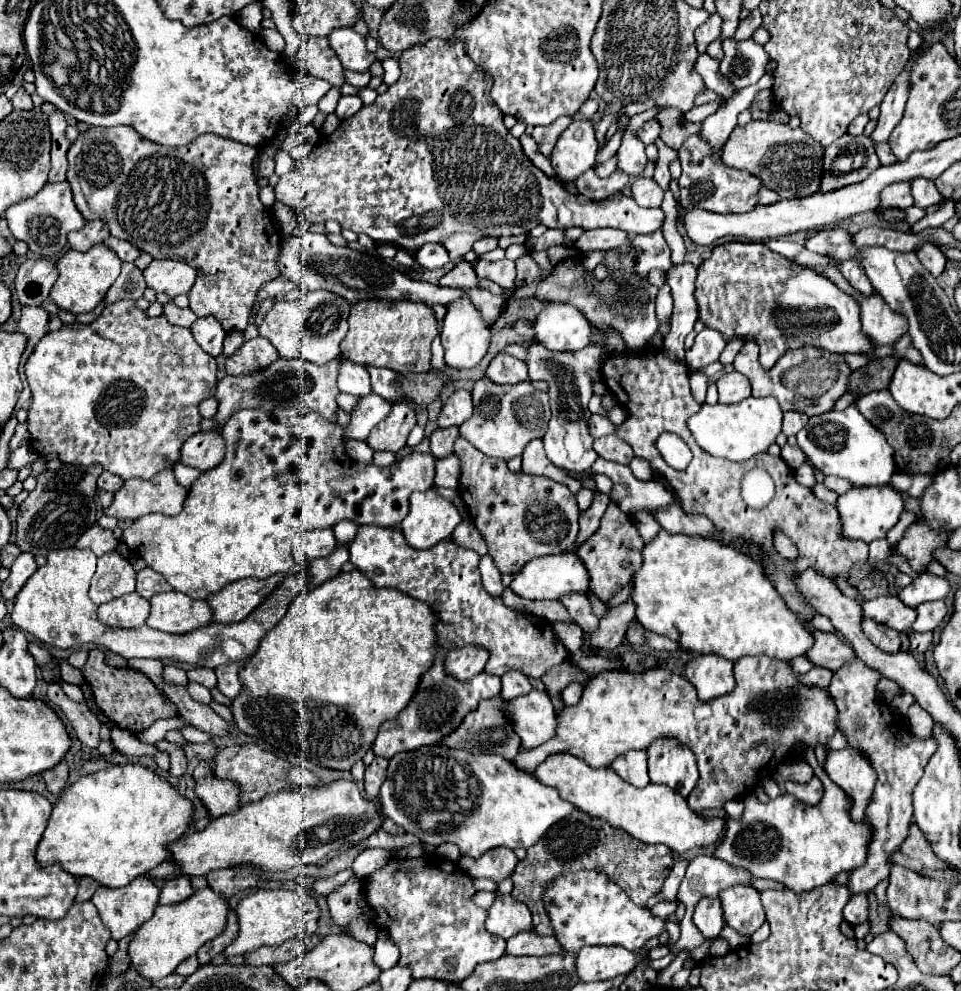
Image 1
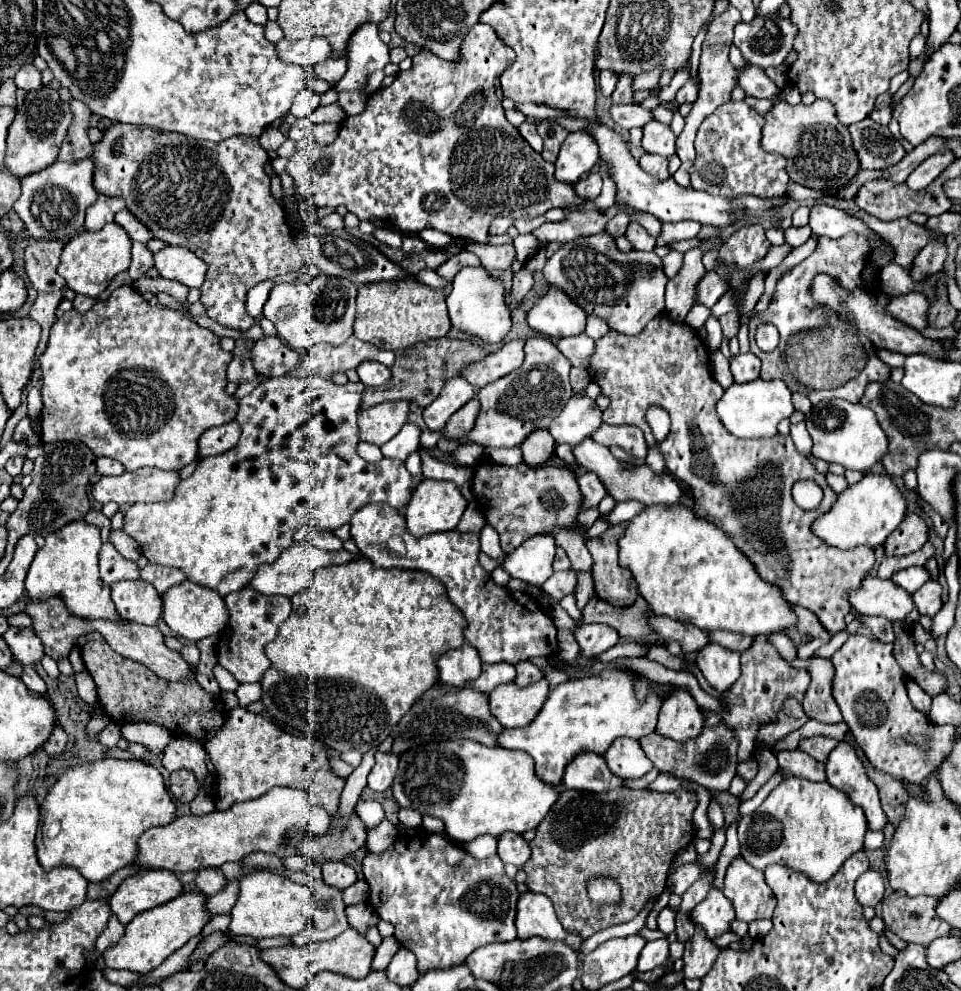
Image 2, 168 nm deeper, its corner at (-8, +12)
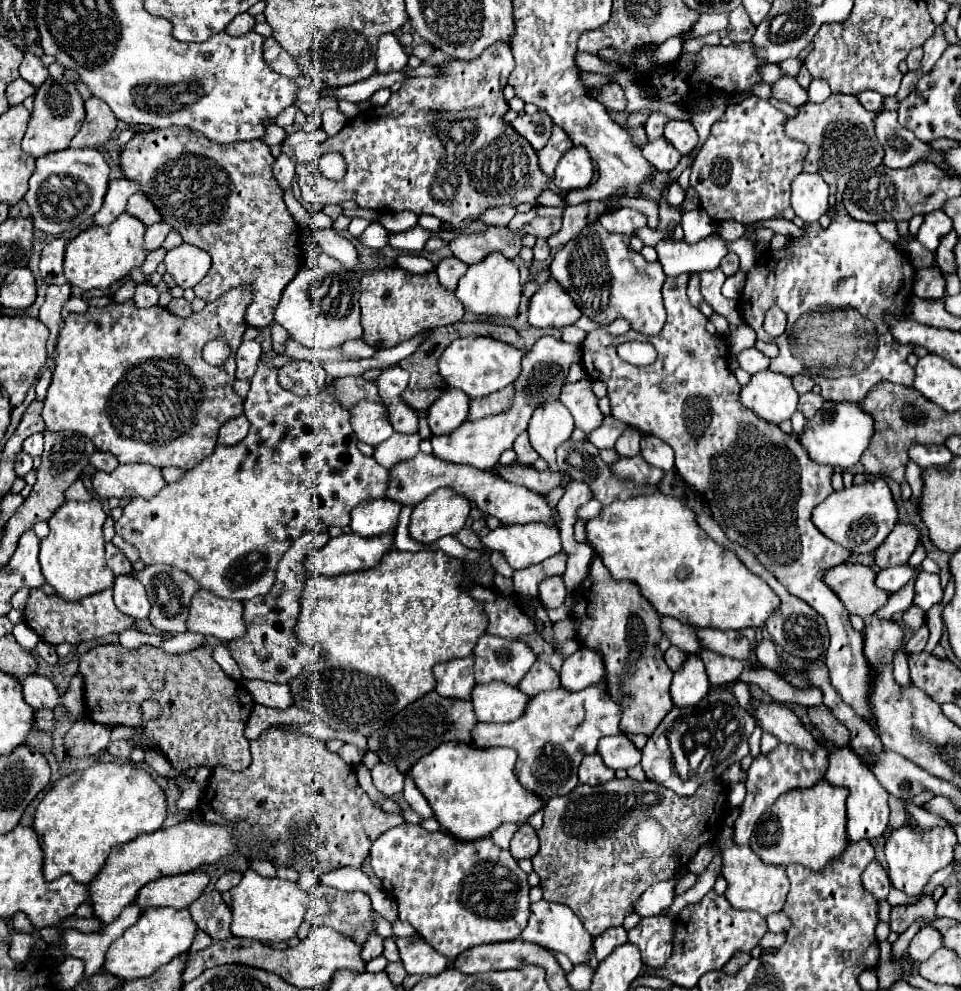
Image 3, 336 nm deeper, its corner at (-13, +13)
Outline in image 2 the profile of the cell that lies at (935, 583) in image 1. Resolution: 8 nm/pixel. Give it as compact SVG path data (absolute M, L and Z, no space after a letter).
M909 567L909 569L903 569L899 571L897 575L891 577L899 587L907 589L909 593L915 593L919 591L919 587L923 587L923 583L927 583L931 577L929 577L929 571L925 567Z

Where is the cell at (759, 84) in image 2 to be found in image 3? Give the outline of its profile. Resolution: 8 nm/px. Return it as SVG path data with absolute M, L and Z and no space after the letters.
M784 76L776 84L772 84L772 96L792 106L804 106L808 102L808 90L802 88L792 76Z

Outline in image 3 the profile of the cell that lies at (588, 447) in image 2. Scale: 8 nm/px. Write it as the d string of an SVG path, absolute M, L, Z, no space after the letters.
M642 454L638 456L632 456L632 458L620 458L616 464L610 466L612 472L620 478L626 478L626 480L632 480L636 484L642 484L642 482L648 482L648 484L660 484L664 472L652 464L648 464Z

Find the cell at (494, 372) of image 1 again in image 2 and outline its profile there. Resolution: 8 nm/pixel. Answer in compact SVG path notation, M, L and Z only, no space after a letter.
M523 339L517 341L509 341L505 343L501 349L497 349L495 353L489 353L485 359L481 359L479 363L469 365L463 371L463 377L475 387L475 391L479 391L483 385L515 371L521 367L523 363Z

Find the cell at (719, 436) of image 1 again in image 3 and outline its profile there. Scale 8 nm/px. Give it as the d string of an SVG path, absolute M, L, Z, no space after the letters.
M764 370L742 388L740 400L766 422L780 424L796 412L798 394L788 376Z

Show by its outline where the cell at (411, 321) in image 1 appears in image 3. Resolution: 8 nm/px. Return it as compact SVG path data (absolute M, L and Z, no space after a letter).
M398 266L394 268L376 268L364 272L360 280L360 308L362 308L362 340L376 348L392 348L404 340L410 340L422 330L448 326L464 316L464 306L452 290L446 290L440 282L436 272L428 274L410 274Z

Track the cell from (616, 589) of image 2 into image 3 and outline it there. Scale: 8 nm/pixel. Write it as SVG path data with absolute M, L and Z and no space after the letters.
M594 558L590 564L588 598L590 600L574 598L572 618L580 624L576 638L582 646L600 650L604 658L604 684L608 694L622 706L620 732L628 738L636 734L650 736L674 708L670 698L670 682L674 672L666 666L664 652L658 648L662 638L660 616L648 600L644 600L636 584L628 580L616 582L600 558Z

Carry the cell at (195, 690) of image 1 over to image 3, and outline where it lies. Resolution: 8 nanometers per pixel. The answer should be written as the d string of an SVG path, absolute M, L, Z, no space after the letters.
M182 632L182 634L174 634L170 640L162 640L160 648L172 654L182 654L182 652L190 652L196 650L204 644L204 636L202 634L190 634L190 632Z

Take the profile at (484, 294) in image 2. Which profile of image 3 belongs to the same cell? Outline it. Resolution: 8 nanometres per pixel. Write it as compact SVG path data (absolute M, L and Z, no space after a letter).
M488 254L488 258L484 258L484 262L472 264L468 268L464 278L458 282L456 296L460 298L464 308L474 314L512 318L518 312L518 304L520 304L520 296L522 296L518 266L512 260L504 258L502 254Z

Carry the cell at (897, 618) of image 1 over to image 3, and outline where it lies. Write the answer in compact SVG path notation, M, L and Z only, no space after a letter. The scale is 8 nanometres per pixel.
M850 560L824 572L824 584L842 600L850 614L864 620L880 610L888 600L888 592L880 590L874 584L874 578L876 574L870 566Z

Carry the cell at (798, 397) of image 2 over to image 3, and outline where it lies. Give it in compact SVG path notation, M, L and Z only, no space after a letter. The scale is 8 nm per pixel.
M798 374L798 376L792 376L792 384L794 384L794 388L796 388L796 392L798 394L804 394L804 392L810 392L812 390L812 378L808 378L808 376L804 376L804 374Z

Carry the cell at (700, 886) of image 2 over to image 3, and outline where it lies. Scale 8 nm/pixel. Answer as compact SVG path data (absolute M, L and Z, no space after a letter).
M780 742L770 754L760 754L758 758L754 758L754 762L748 770L748 778L746 778L746 798L742 802L740 818L736 820L736 826L734 826L734 842L748 844L758 818L774 804L774 800L780 794L784 794L792 788L808 788L808 786L814 786L816 782L824 780L828 754L830 752L824 746L818 746L818 750L814 750L814 752L806 752L806 750L800 750L798 746L786 746Z

